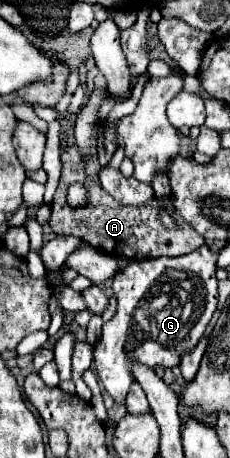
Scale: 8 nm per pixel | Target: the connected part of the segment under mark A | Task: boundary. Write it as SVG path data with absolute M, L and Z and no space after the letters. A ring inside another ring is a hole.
M65 130L63 132L65 140L67 140L67 148L61 154L61 162L63 162L63 170L61 170L61 180L59 180L59 188L53 196L51 202L51 220L49 226L55 234L71 234L71 236L79 236L83 240L87 240L87 244L91 244L93 248L99 248L111 256L125 256L127 260L145 260L145 258L155 258L155 256L183 256L187 252L197 250L199 246L203 246L203 238L197 236L171 208L171 204L167 204L167 210L175 216L175 220L179 222L181 230L177 232L169 232L165 230L165 226L157 220L157 208L159 202L153 200L145 206L123 206L117 200L113 200L101 186L97 180L89 180L85 176L83 170L83 158L77 152L77 148L73 146L73 130ZM81 182L85 184L87 190L87 206L81 208L71 208L67 204L67 190L71 184Z

